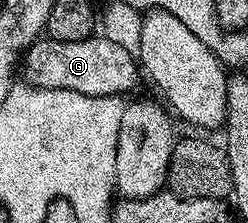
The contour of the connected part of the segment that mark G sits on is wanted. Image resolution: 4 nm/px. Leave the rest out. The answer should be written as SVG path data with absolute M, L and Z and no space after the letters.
M94 34L87 37L83 42L59 42L58 40L51 40L48 38L39 38L32 46L29 51L24 53L23 56L23 68L25 64L25 72L29 77L27 77L28 83L35 88L62 88L63 90L71 90L72 92L78 92L84 96L121 96L129 92L137 84L137 74L139 75L139 64L135 59L134 53L123 50L123 46L119 46L119 42L111 42L107 39L104 34Z

